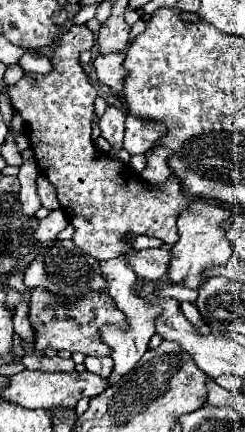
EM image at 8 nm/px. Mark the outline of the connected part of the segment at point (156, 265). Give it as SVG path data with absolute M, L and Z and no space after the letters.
M130 249L126 255L140 279L162 279L168 273L172 259L172 253L164 249Z

